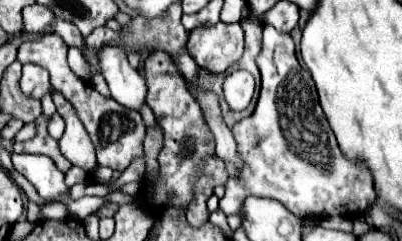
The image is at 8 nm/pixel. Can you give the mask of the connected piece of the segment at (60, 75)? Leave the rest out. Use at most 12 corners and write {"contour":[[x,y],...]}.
{"contour":[[59,36],[23,42],[17,60],[47,68],[75,106],[97,166],[143,152],[141,114],[77,78]]}

